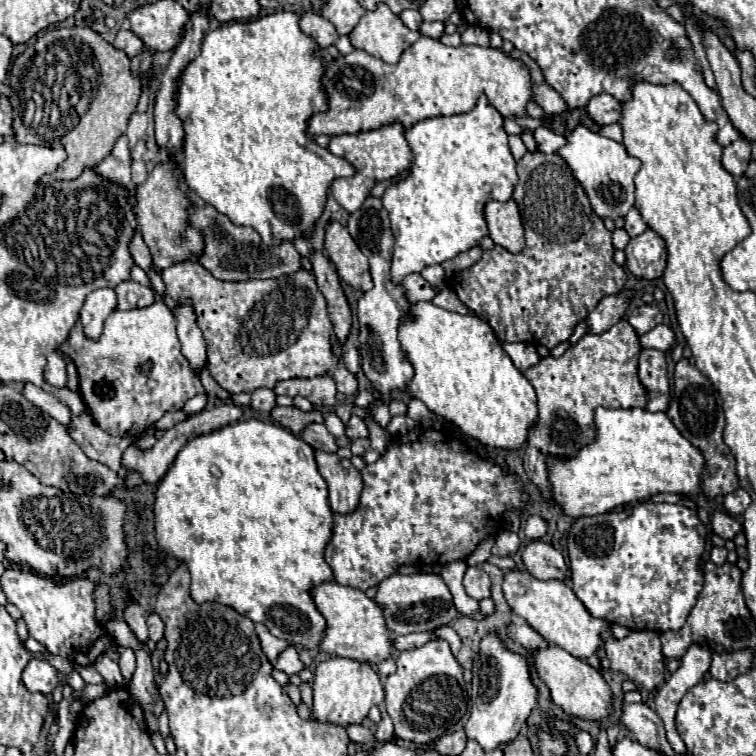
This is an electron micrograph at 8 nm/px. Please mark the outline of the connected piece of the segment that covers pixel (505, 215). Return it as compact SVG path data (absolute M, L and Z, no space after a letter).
M514 199L500 203L488 201L484 207L484 219L488 223L490 239L510 253L520 253L524 247L524 227L520 221L518 205Z

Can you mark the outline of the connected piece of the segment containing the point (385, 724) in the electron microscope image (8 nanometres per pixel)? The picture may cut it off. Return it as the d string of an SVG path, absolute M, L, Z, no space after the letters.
M380 705L380 711L382 711L382 721L378 723L378 731L376 731L376 739L378 739L378 743L376 743L376 745L382 745L382 743L386 743L388 739L392 739L392 737L394 737L392 719L390 719L390 715L388 715L386 707L384 707L384 705Z

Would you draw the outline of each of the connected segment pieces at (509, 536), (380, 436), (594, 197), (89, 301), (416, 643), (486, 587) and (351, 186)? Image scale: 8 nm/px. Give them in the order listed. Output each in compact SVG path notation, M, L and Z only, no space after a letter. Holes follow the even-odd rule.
M504 531L498 535L494 547L492 547L492 555L500 555L500 557L506 557L506 555L514 555L520 547L520 539L516 533L512 531Z
M365 417L363 420L368 427L368 431L370 431L370 437L368 437L368 439L370 439L370 449L366 451L364 461L366 461L366 463L374 463L374 461L378 461L378 459L384 455L388 443L390 443L390 439L392 439L392 435L370 417Z
M578 125L574 131L570 131L566 135L566 145L560 147L556 153L566 161L572 175L582 185L582 189L598 217L602 217L602 219L626 217L626 213L634 205L634 175L640 169L640 161L636 157L630 157L622 143L606 139L606 137L592 133L590 129ZM614 187L618 187L618 195L614 193Z
M112 287L96 289L86 297L84 307L80 311L80 319L84 325L84 333L90 339L98 339L104 319L116 309L116 305L118 305L118 297Z
M424 631L424 633L410 633L410 635L404 635L404 637L396 637L392 641L392 647L396 651L408 651L408 649L414 649L414 647L422 647L424 643L428 643L430 639L436 639L434 633L430 631Z
M468 567L464 575L464 589L476 601L490 597L490 579L480 567Z
M400 123L394 125L384 125L376 131L368 131L368 133L356 133L356 135L336 135L330 139L328 143L328 151L344 157L354 169L356 175L348 177L348 179L334 179L330 185L332 197L348 211L354 213L360 209L360 205L364 203L364 199L368 197L370 189L384 179L392 179L398 173L406 171L408 165L412 163L412 151L404 139L404 127Z

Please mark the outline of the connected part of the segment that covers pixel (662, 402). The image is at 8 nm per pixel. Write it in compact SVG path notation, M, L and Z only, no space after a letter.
M642 349L638 377L648 391L648 401L652 401L652 407L646 409L652 413L666 411L670 401L670 383L668 383L664 353L658 349Z

